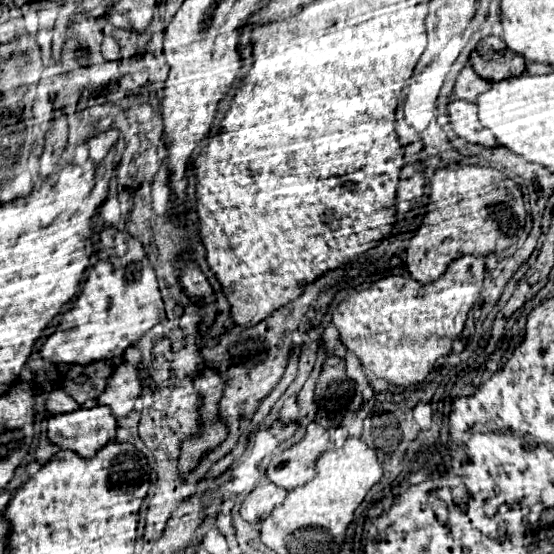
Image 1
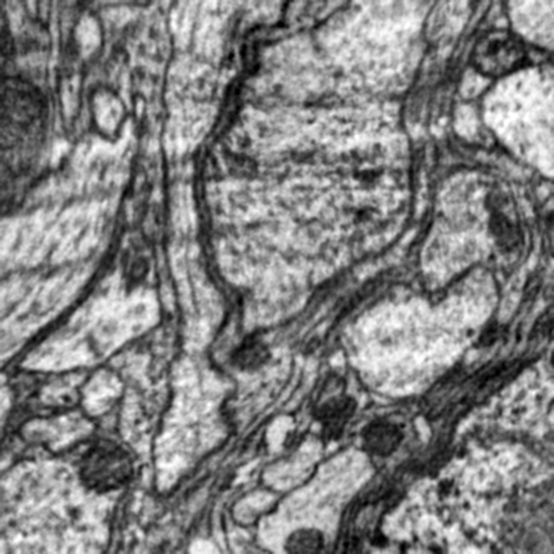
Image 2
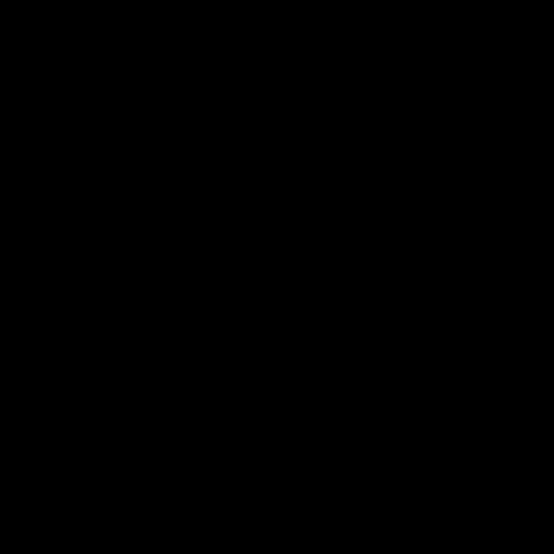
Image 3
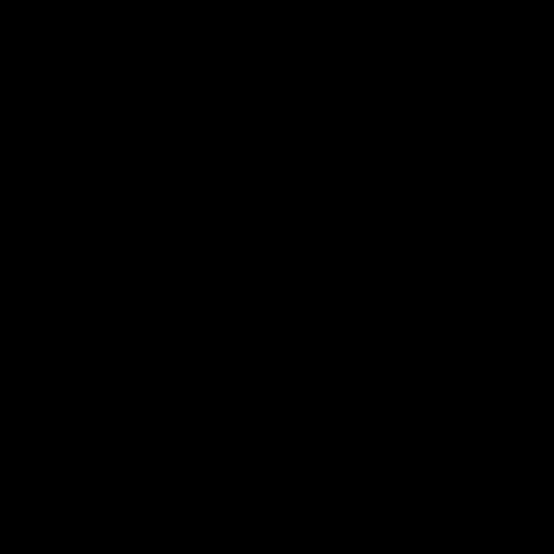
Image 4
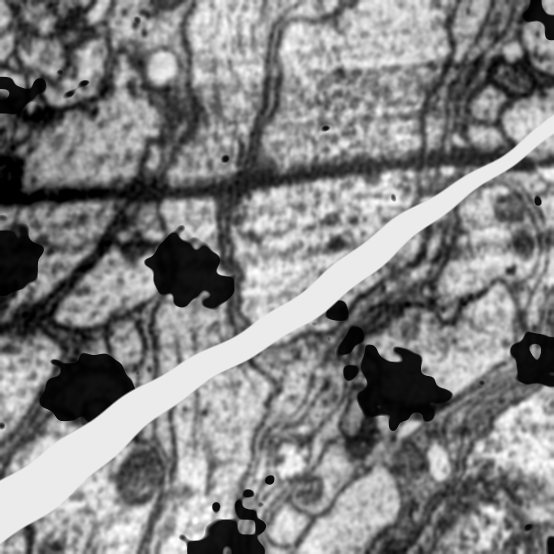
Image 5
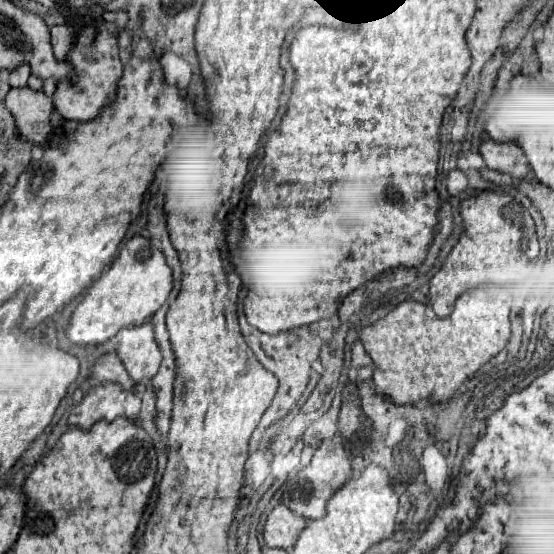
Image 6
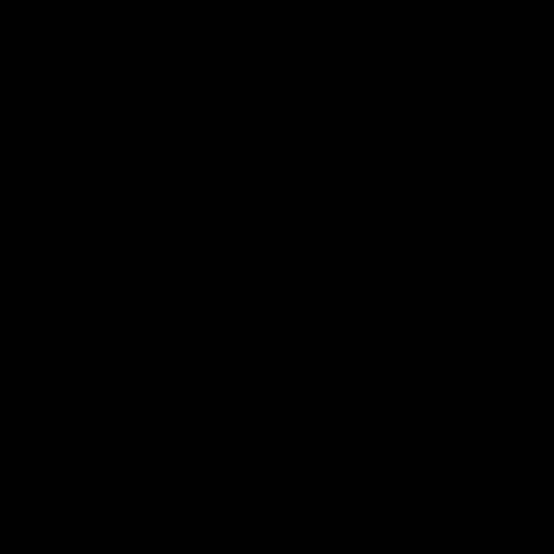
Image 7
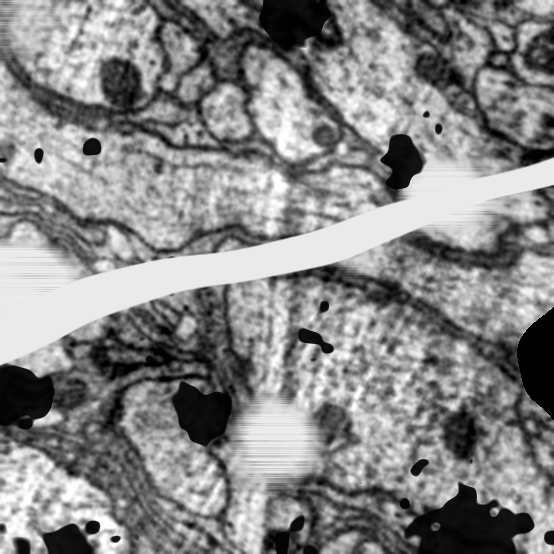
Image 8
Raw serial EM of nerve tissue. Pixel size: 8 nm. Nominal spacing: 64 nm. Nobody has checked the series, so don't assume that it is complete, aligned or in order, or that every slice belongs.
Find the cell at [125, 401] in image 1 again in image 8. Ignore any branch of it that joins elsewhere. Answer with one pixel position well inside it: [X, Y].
[223, 111]

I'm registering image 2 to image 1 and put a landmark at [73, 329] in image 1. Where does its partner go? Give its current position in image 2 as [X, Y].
[51, 343]

